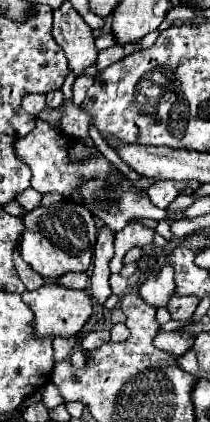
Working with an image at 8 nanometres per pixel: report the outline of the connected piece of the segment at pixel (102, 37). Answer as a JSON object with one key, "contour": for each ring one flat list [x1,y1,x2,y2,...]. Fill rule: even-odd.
{"contour":[[103,32,103,34,99,34,99,37,95,38,97,50,105,50,105,48,111,48,115,44,117,44,117,38,115,38,113,32]]}

